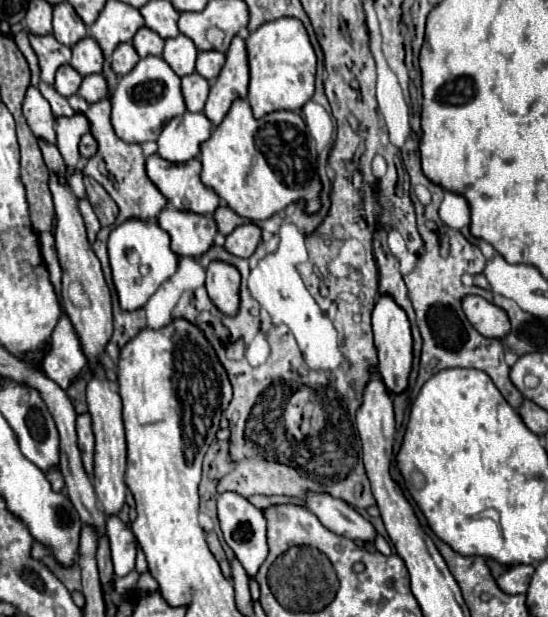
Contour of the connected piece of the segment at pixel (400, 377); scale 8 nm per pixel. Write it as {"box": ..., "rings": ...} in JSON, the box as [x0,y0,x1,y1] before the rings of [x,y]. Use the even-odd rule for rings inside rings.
{"box":[373,295,413,395],"rings":[[[383,295],[373,309],[373,333],[375,333],[375,347],[379,355],[379,375],[391,395],[399,395],[409,385],[409,375],[413,367],[413,339],[409,329],[409,319],[405,311],[389,297]]]}

